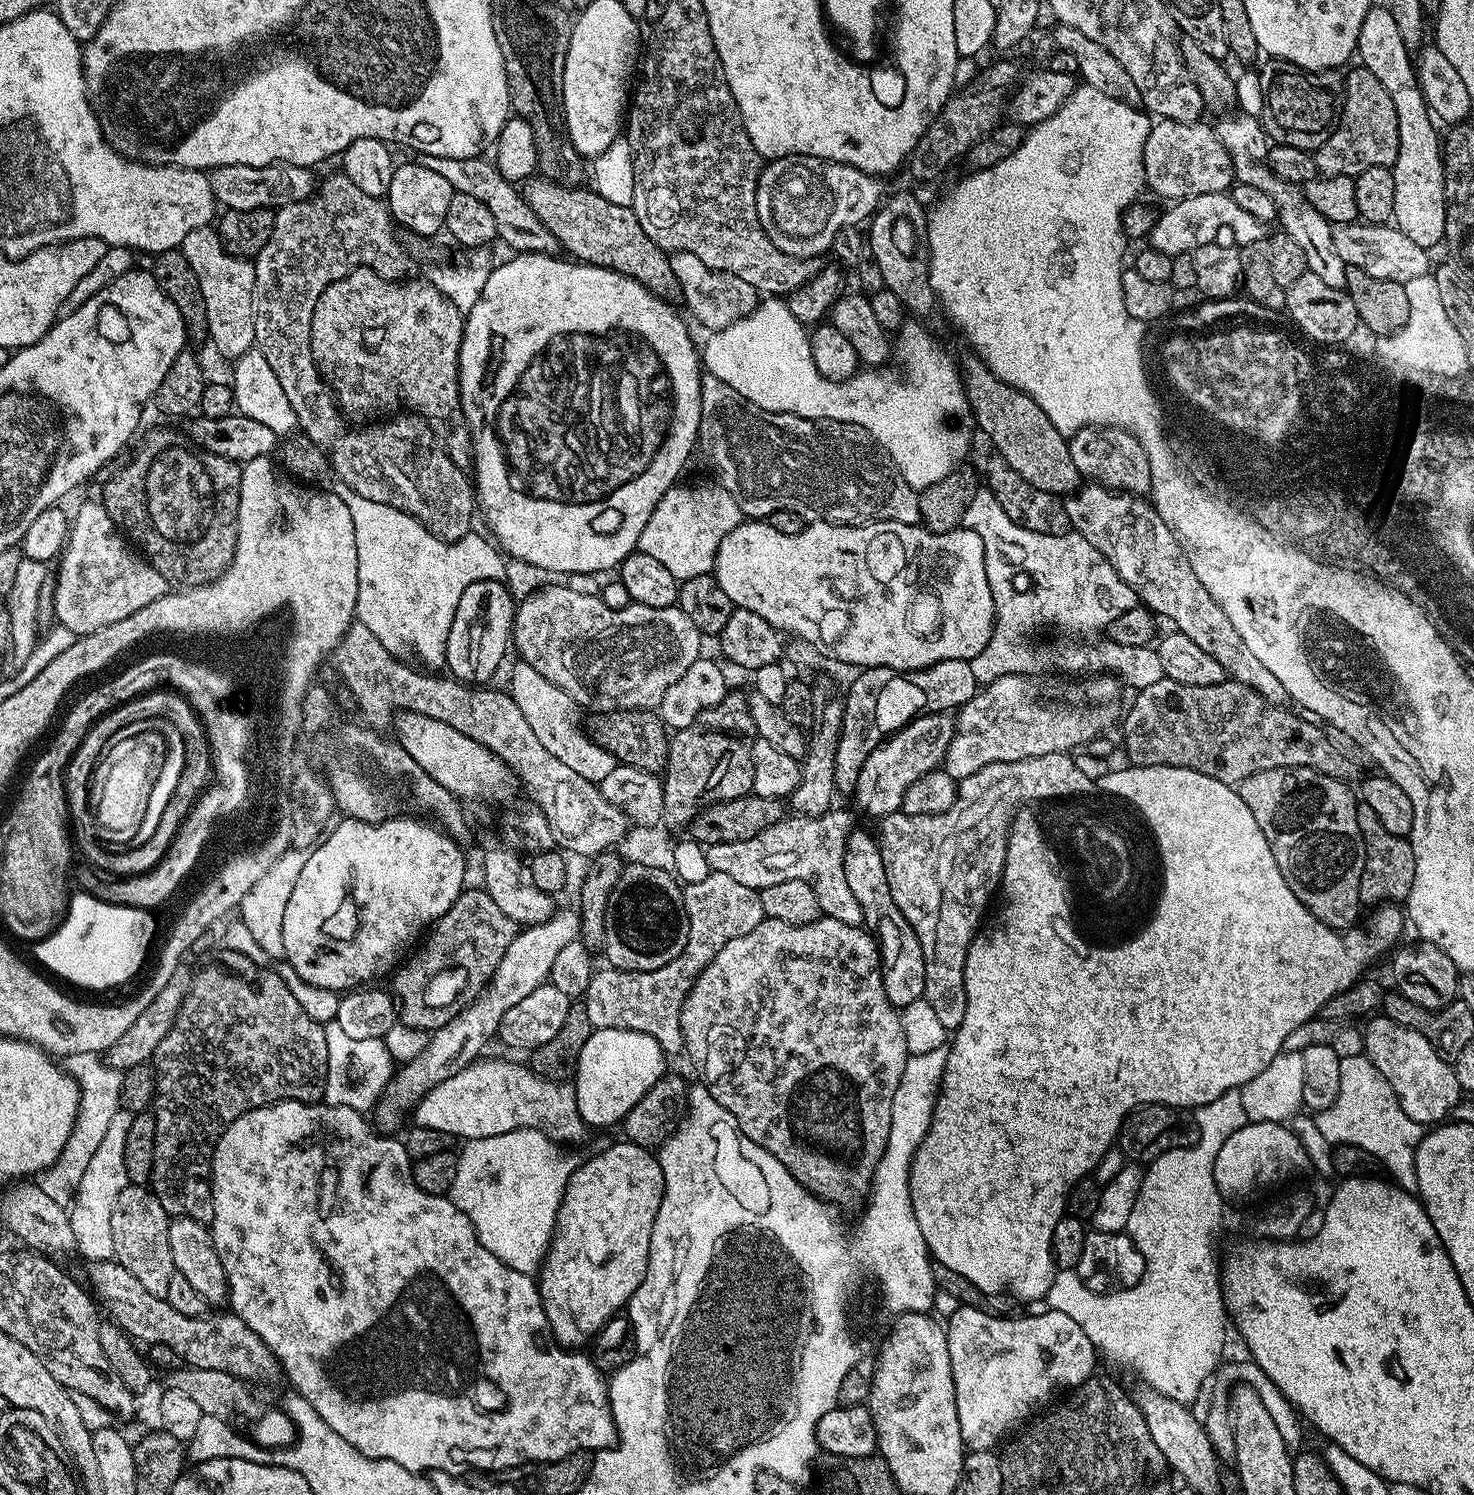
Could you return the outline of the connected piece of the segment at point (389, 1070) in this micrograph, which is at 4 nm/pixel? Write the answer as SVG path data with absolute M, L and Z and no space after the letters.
M330 1020L325 1023L324 1037L327 1044L327 1070L325 1073L325 1087L324 1087L324 1100L325 1103L330 1105L346 1106L347 1108L354 1109L361 1114L367 1113L367 1109L372 1107L374 1102L379 1098L383 1090L386 1090L391 1083L393 1075L396 1070L395 1061L389 1051L386 1050L385 1042L381 1038L357 1040L353 1039L343 1031L340 1024L335 1020Z

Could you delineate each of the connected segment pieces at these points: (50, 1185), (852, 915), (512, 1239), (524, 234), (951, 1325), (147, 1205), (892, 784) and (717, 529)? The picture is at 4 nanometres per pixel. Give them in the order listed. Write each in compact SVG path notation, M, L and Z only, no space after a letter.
M95 1052L70 1054L63 1057L62 1067L80 1088L80 1109L62 1154L56 1159L53 1167L46 1168L39 1173L38 1183L42 1192L51 1201L68 1206L71 1205L72 1199L76 1196L78 1182L82 1182L82 1174L86 1174L86 1166L90 1163L90 1158L98 1145L102 1143L106 1129L110 1127L110 1118L114 1118L116 1111L122 1107L120 1091L122 1090L124 1074L121 1069L113 1068Z
M828 810L812 819L782 819L749 840L709 844L706 848L708 865L711 871L730 874L730 878L742 882L742 886L757 890L778 882L805 880L814 890L824 916L832 916L838 922L863 925L866 909L860 905L858 898L854 898L854 894L850 894L844 873L844 843L853 827L852 820L846 813L834 811Z
M540 1128L514 1129L512 1133L469 1140L463 1146L465 1148L462 1150L459 1149L458 1152L456 1173L454 1174L454 1186L450 1193L450 1199L456 1203L458 1210L462 1210L462 1214L466 1214L466 1218L470 1218L470 1222L476 1231L476 1237L480 1239L482 1246L486 1246L486 1250L490 1250L490 1254L494 1254L494 1258L498 1258L506 1266L510 1266L519 1272L526 1272L529 1274L539 1273L542 1267L542 1261L548 1250L548 1245L552 1242L552 1232L556 1228L556 1215L560 1209L560 1203L564 1197L564 1191L568 1185L568 1180L578 1167L577 1161L572 1161L571 1158L563 1152L565 1149L553 1140L547 1131L541 1130Z
M423 155L419 157L418 163L426 166L426 170L435 170L436 173L442 174L442 178L446 178L446 182L450 182L450 186L455 191L478 198L478 202L482 202L486 206L486 210L490 210L490 214L494 214L497 237L508 236L508 240L512 240L512 244L516 244L513 253L556 256L561 251L561 246L554 238L554 234L550 234L550 230L546 230L546 226L542 226L537 214L534 214L523 200L517 185L513 181L502 178L495 163L488 161L487 164L484 158L459 160L458 158Z
M980 1306L958 1308L949 1318L948 1324L946 1320L946 1331L952 1382L956 1391L958 1426L968 1452L987 1452L995 1449L995 1444L999 1445L1019 1420L1027 1421L1033 1415L1031 1412L1039 1404L1046 1403L1059 1388L1079 1389L1080 1385L1085 1384L1093 1375L1092 1367L1097 1367L1097 1353L1089 1338L1083 1334L1082 1327L1067 1314L1043 1310L1044 1312L1038 1313L1037 1316L1003 1320L1000 1316L983 1312L984 1308Z
M129 1184L122 1194L118 1194L118 1202L114 1202L110 1230L114 1230L112 1254L115 1263L129 1270L151 1296L167 1299L175 1266L171 1258L170 1217L162 1202L158 1202L156 1195L147 1187Z
M936 714L917 717L911 724L891 735L887 739L888 742L874 746L865 762L859 765L854 784L856 802L864 813L877 820L883 820L899 811L907 789L914 783L919 783L925 776L931 775L934 772L932 770L943 763L953 733L938 732L931 738L929 727L938 725L940 720L941 717Z
M680 487L671 488L658 502L654 514L650 514L650 522L646 522L646 526L642 530L638 548L639 551L650 554L650 558L662 562L662 566L666 566L666 570L670 570L674 579L683 582L695 576L707 576L717 567L720 543L722 538L726 538L728 531L736 527L738 513L734 498L726 491L717 490L715 492L714 489L708 488L703 492L700 488Z

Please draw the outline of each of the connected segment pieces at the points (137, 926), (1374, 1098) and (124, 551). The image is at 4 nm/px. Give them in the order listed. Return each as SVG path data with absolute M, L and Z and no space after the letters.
M75 893L69 899L68 911L59 927L35 943L36 958L44 967L76 986L92 990L114 988L141 968L156 932L152 915L143 908L112 905L87 893Z
M1361 1054L1356 1057L1342 1057L1341 1082L1338 1085L1338 1094L1333 1104L1328 1109L1315 1113L1316 1128L1324 1140L1329 1140L1329 1145L1349 1144L1366 1150L1366 1154L1373 1161L1381 1160L1388 1167L1387 1175L1399 1184L1406 1192L1416 1192L1416 1147L1426 1131L1425 1125L1414 1122L1400 1105L1400 1099L1394 1094L1390 1082L1386 1082L1383 1074L1368 1061L1367 1056Z
M99 503L84 504L70 524L68 543L59 557L60 573L56 576L56 616L73 637L114 626L130 614L138 614L144 606L170 592L167 578L143 555L128 549L129 541L107 519L101 516Z

